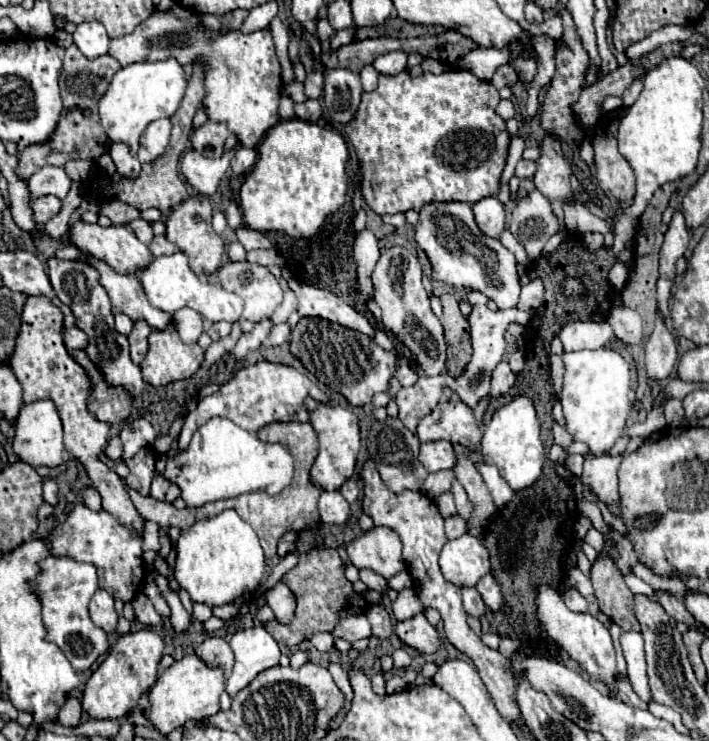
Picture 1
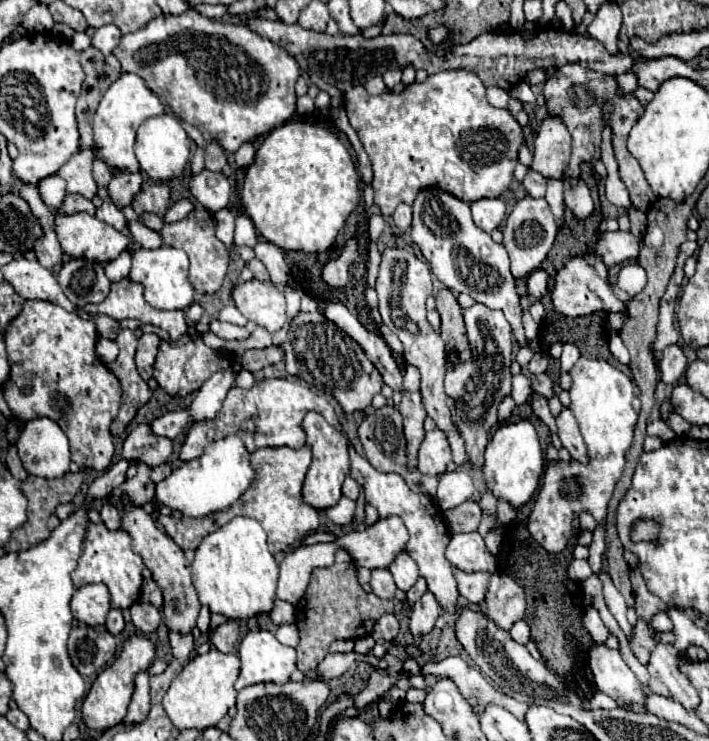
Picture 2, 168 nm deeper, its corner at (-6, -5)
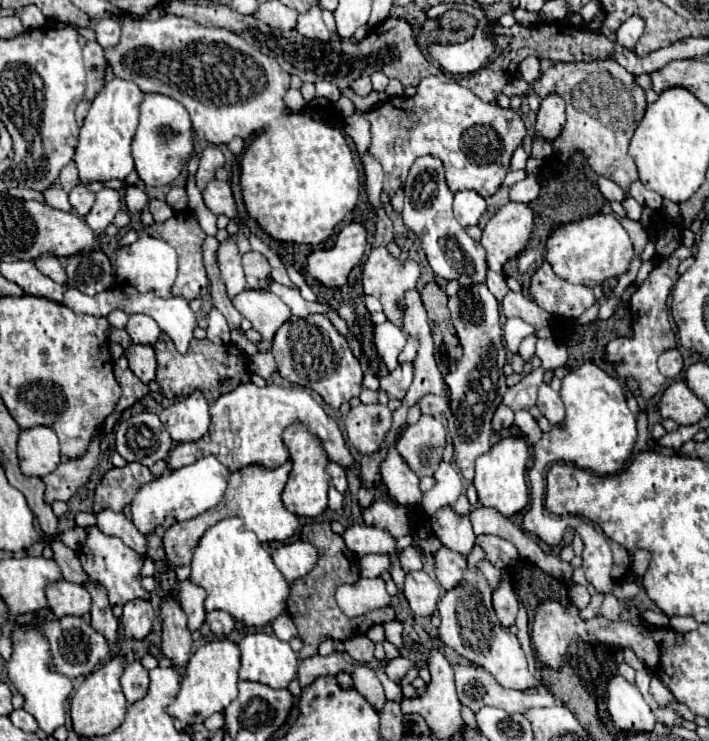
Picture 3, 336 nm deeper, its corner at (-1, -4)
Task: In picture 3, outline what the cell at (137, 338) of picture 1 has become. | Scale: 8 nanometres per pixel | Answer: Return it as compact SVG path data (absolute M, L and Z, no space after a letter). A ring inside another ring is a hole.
M131 345L125 353L131 371L143 381L149 383L155 379L157 363L155 363L155 351L151 345Z

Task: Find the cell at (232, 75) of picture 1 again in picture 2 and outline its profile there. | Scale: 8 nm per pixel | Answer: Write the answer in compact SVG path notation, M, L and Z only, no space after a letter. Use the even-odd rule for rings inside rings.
M192 8L178 16L162 14L148 22L146 28L122 36L114 56L120 60L124 72L142 74L142 78L150 82L150 88L156 88L156 94L172 90L172 100L166 100L170 112L194 124L204 140L216 140L228 152L236 152L244 142L254 142L258 136L286 124L296 114L294 84L300 76L298 62L282 50L282 46L262 38L244 24L210 20L196 14Z

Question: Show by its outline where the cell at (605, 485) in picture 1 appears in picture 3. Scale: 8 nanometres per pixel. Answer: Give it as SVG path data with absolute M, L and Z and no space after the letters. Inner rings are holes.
M541 383L537 389L537 407L549 419L549 423L561 423L565 419L565 407L557 391L553 391L547 383Z

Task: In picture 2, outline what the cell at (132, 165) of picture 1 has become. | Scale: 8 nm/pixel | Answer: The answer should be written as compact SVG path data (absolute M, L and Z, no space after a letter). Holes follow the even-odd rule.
M120 170L118 174L112 176L110 184L108 184L108 192L112 196L112 200L116 202L118 208L130 204L130 198L134 198L134 194L140 190L142 186L142 172L124 172Z

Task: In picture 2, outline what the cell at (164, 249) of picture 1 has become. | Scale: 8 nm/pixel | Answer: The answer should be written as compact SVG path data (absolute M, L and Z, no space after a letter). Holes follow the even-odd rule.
M124 206L122 208L124 216L126 216L126 224L132 232L132 240L136 246L140 248L146 248L146 250L156 250L156 248L162 248L162 236L150 228L146 228L140 220L138 220L138 214L132 210L132 206Z

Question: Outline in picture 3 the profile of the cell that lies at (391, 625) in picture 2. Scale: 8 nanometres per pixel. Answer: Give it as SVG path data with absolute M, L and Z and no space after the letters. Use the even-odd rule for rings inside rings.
M389 621L383 625L385 627L385 637L389 643L393 643L399 651L405 649L405 639L403 639L403 625L399 621Z

